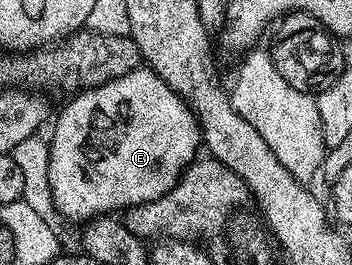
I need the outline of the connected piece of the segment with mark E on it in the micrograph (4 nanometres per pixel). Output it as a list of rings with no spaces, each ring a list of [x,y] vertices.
[[[141,67],[130,71],[126,75],[122,75],[113,81],[107,81],[101,85],[93,85],[85,88],[84,93],[80,93],[60,114],[56,117],[56,126],[52,129],[50,134],[49,145],[49,183],[50,191],[57,210],[69,222],[81,221],[87,223],[97,215],[112,215],[117,211],[125,209],[135,209],[137,205],[142,203],[150,203],[154,199],[158,199],[162,195],[166,195],[166,191],[170,191],[176,186],[185,169],[197,160],[198,152],[196,148],[201,148],[202,145],[202,130],[200,122],[196,118],[195,112],[190,108],[187,100],[179,93],[171,89],[170,86],[159,77],[155,71],[148,67]]]

